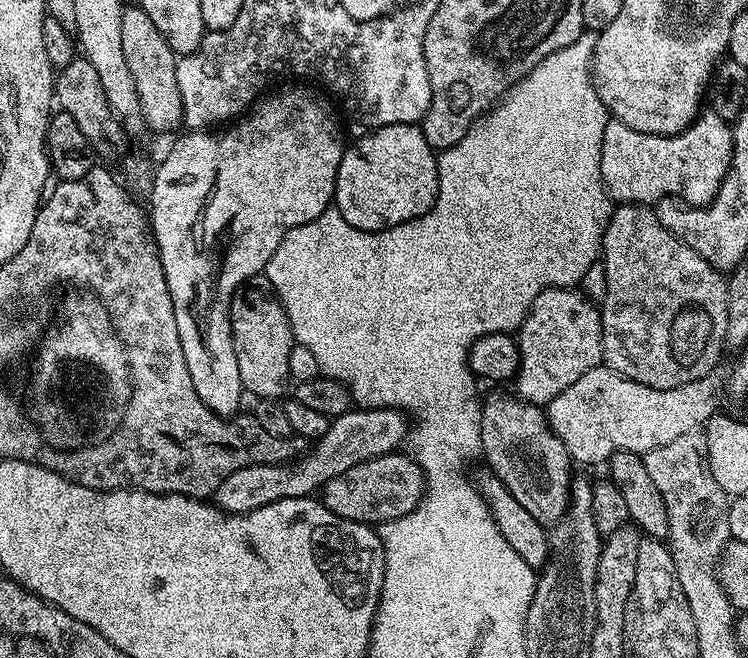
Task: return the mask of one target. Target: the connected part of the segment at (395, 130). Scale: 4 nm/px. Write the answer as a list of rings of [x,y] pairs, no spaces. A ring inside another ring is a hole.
[[[381,124],[369,131],[357,144],[348,144],[336,171],[334,208],[350,226],[363,232],[379,232],[394,224],[413,220],[429,211],[440,192],[436,162],[437,153],[426,142],[423,127],[416,124]]]

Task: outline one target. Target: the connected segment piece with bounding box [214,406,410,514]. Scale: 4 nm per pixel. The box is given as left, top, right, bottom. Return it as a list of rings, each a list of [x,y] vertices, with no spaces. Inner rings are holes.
[[[356,406],[341,412],[329,423],[324,435],[315,441],[312,452],[291,462],[279,464],[251,464],[239,468],[220,481],[214,490],[215,503],[221,509],[232,514],[249,512],[257,507],[258,501],[283,500],[286,496],[311,497],[312,492],[328,483],[341,470],[354,464],[360,464],[371,456],[385,456],[388,452],[399,449],[405,443],[410,432],[410,424],[404,421],[405,413],[395,408],[373,408]],[[257,496],[257,500],[256,500]]]

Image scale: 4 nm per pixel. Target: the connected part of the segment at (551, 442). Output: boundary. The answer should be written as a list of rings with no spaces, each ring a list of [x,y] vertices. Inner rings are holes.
[[[509,394],[509,396],[492,396],[488,401],[485,399],[480,409],[480,452],[482,456],[488,459],[487,467],[490,471],[503,482],[506,486],[506,490],[510,490],[510,494],[514,494],[518,506],[526,506],[526,510],[530,510],[530,514],[534,514],[534,518],[538,518],[540,524],[551,526],[563,516],[565,510],[568,508],[568,497],[574,479],[574,472],[571,472],[571,468],[574,467],[574,461],[572,457],[569,456],[564,443],[562,443],[562,441],[552,433],[552,429],[549,428],[548,417],[545,409],[541,407],[541,405],[532,404],[528,400],[521,400],[520,397],[515,394]]]

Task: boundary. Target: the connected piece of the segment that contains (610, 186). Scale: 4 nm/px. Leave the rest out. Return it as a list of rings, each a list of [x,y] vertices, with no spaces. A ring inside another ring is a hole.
[[[712,110],[701,111],[684,131],[676,132],[672,136],[635,132],[622,121],[612,118],[604,125],[600,138],[600,176],[604,179],[609,197],[616,202],[635,202],[652,206],[658,200],[672,197],[679,198],[688,206],[703,206],[720,189],[720,182],[731,154],[732,130],[729,121]]]

